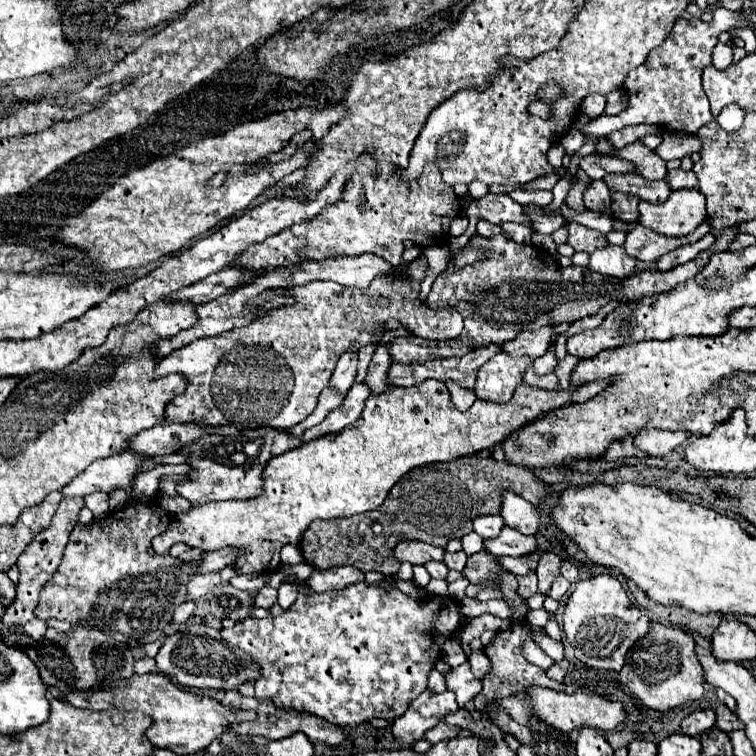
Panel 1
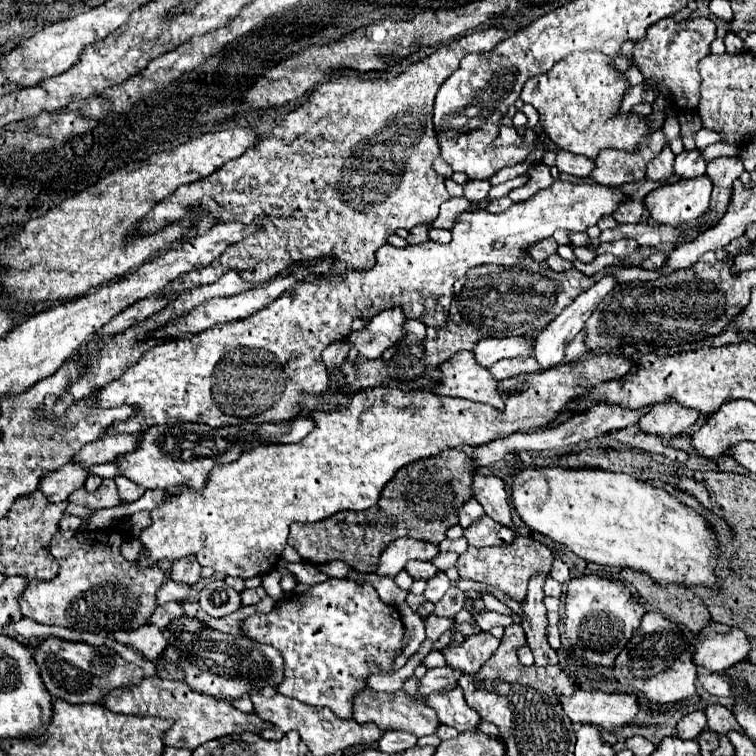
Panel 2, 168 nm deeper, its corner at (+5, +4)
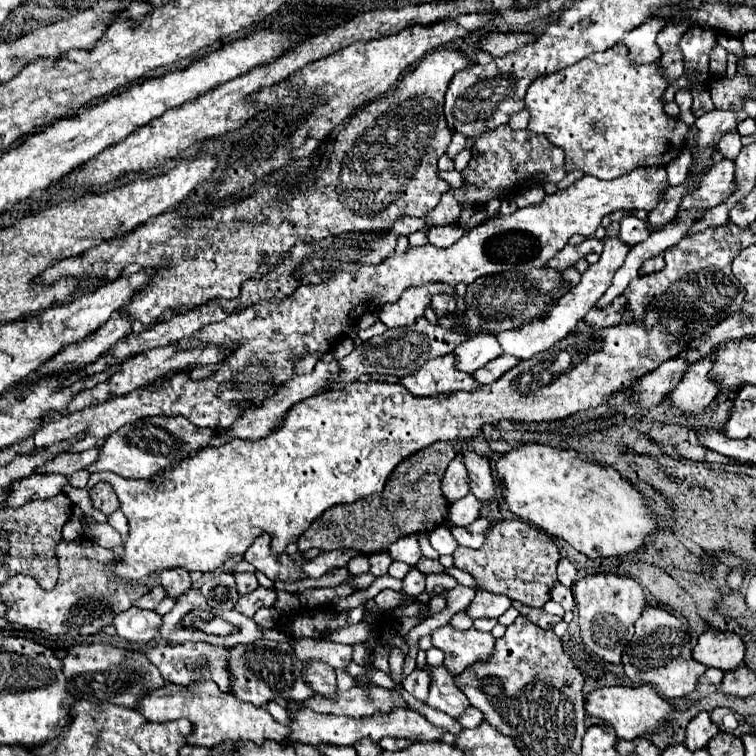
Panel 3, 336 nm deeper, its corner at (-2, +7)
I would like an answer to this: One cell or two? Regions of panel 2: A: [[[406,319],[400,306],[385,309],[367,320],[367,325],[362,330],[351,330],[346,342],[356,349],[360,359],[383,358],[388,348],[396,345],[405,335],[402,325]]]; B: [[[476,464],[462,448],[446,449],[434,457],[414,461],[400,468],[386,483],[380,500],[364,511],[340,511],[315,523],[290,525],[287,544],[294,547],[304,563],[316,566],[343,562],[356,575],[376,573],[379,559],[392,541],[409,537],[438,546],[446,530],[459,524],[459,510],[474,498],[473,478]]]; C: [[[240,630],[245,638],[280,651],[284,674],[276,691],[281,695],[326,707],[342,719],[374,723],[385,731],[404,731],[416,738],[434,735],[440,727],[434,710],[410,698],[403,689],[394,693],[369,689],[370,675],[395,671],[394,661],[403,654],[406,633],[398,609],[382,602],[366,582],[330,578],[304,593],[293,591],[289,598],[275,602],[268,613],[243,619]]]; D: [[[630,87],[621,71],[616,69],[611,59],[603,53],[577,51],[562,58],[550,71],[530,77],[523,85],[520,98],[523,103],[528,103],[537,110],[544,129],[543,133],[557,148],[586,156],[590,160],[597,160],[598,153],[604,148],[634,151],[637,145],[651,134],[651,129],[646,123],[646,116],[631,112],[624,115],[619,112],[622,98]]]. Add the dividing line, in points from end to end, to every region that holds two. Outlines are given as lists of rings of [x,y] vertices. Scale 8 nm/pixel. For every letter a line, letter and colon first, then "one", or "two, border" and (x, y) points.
A: one
B: one
C: two, border (368, 688), (354, 700), (353, 717)
D: one

